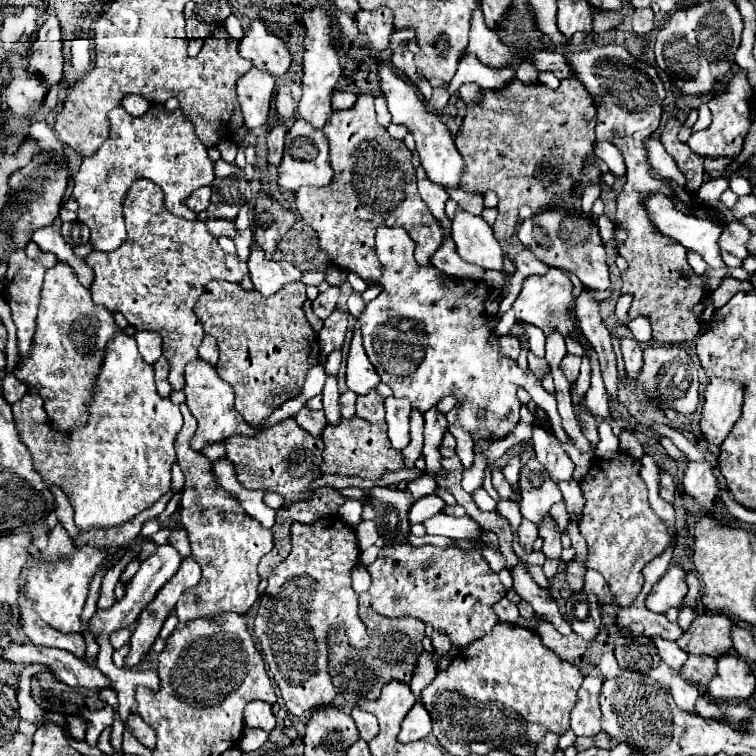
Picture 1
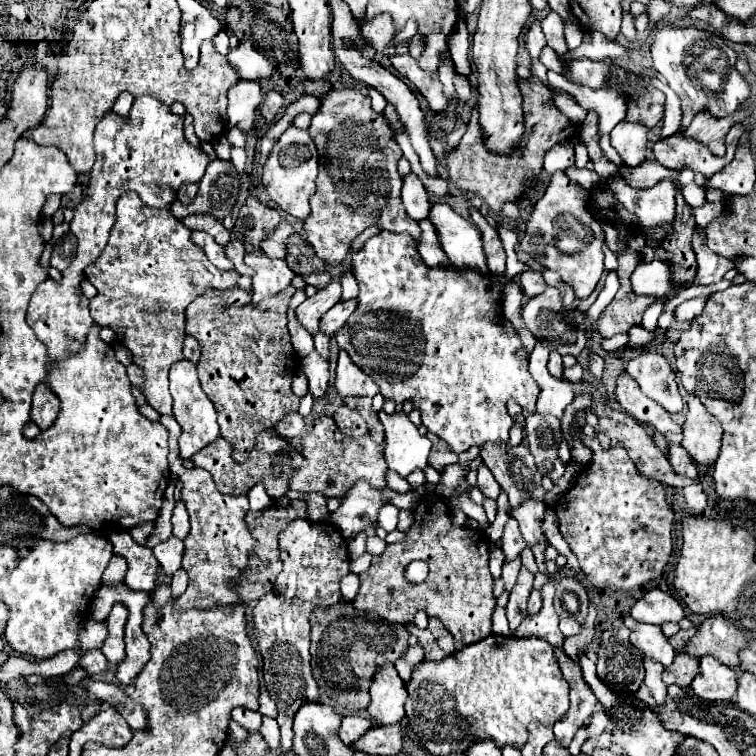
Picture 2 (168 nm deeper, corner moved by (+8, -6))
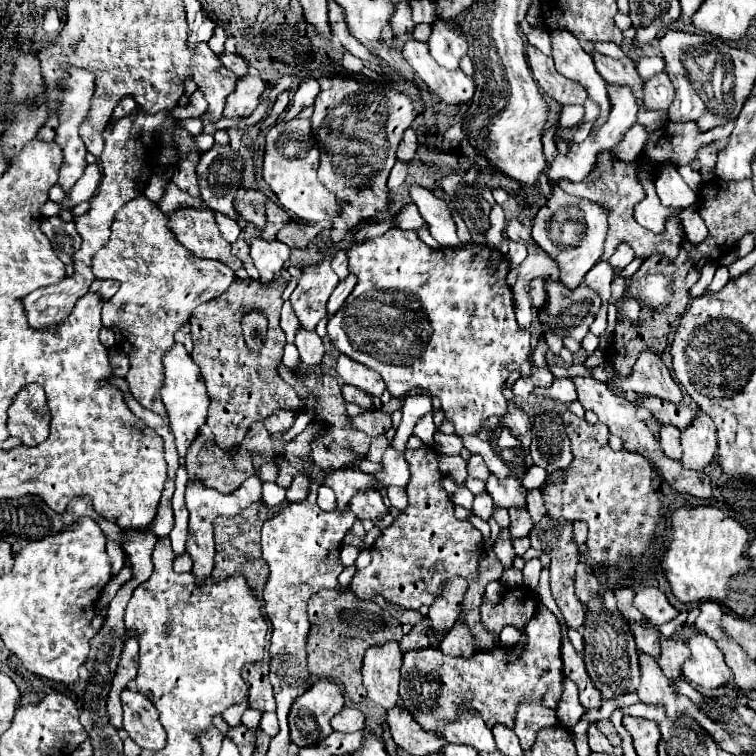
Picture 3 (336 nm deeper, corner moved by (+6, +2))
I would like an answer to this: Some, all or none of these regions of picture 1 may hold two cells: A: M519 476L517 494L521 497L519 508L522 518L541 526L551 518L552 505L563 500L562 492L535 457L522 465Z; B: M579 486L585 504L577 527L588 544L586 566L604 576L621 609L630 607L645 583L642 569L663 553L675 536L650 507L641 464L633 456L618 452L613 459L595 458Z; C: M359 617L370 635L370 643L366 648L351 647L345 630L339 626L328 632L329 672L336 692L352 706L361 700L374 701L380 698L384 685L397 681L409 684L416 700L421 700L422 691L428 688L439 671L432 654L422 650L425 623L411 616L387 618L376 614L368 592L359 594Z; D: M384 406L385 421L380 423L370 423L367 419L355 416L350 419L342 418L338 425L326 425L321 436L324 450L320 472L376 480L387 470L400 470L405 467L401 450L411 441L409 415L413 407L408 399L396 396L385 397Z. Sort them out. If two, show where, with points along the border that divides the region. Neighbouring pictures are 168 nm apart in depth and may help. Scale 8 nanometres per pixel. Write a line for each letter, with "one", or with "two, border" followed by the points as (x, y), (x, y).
A: one
B: one
C: two, border (423, 652), (417, 658), (414, 673), (409, 684)
D: two, border (385, 421), (387, 437), (391, 444), (400, 450)

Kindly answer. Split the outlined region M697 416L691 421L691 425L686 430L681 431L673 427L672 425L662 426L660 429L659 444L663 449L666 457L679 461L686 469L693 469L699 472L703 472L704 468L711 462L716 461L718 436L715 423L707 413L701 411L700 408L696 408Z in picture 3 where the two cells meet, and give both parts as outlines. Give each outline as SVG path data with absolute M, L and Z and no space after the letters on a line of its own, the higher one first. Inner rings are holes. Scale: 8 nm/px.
M700 408L696 410L697 416L691 425L681 431L683 454L679 460L686 469L703 472L706 466L716 461L718 436L714 421Z
M666 425L662 426L659 432L659 444L666 457L679 461L683 454L680 429Z

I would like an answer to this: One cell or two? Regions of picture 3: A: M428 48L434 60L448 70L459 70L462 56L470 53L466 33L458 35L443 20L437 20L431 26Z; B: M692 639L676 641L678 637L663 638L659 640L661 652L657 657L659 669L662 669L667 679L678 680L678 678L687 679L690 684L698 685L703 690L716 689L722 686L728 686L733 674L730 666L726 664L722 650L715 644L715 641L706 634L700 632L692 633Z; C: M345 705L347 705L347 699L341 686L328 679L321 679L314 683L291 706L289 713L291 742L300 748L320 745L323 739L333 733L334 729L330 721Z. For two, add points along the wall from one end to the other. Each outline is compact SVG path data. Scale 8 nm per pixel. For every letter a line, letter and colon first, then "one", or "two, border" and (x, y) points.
A: one
B: two, border (686, 639), (690, 655), (681, 665), (683, 677)
C: one

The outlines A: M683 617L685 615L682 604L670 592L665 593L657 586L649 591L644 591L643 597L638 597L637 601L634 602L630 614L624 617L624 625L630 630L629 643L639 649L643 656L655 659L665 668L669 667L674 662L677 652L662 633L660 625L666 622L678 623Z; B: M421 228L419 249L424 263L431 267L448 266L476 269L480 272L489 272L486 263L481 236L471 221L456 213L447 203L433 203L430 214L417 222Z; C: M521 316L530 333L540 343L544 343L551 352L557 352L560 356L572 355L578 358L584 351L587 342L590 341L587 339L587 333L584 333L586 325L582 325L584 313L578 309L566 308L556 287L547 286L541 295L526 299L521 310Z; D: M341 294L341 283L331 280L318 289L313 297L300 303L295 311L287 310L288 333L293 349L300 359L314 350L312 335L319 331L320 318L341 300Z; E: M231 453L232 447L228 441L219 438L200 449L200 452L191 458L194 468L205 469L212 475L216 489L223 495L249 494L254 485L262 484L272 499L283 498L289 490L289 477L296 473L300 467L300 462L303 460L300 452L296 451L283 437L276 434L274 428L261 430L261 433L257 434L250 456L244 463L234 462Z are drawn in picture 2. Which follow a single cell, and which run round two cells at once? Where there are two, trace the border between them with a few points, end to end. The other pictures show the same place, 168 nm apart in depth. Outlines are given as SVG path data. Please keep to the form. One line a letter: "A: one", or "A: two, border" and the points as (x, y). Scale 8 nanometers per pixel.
A: two, border (629, 615), (640, 622), (659, 626)
B: two, border (427, 218), (435, 231), (441, 250), (450, 263)
C: one
D: two, border (295, 311), (296, 319), (312, 334)
E: one

